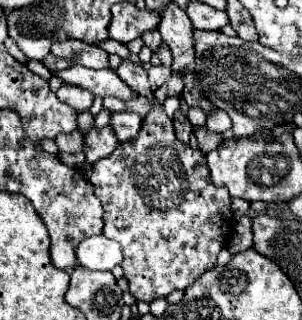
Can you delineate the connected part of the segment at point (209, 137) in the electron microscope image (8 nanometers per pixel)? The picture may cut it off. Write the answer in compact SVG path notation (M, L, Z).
M198 126L194 128L194 136L198 140L198 146L200 146L200 152L202 154L208 154L210 150L216 150L216 146L222 144L222 134L218 132L210 132L206 126Z

